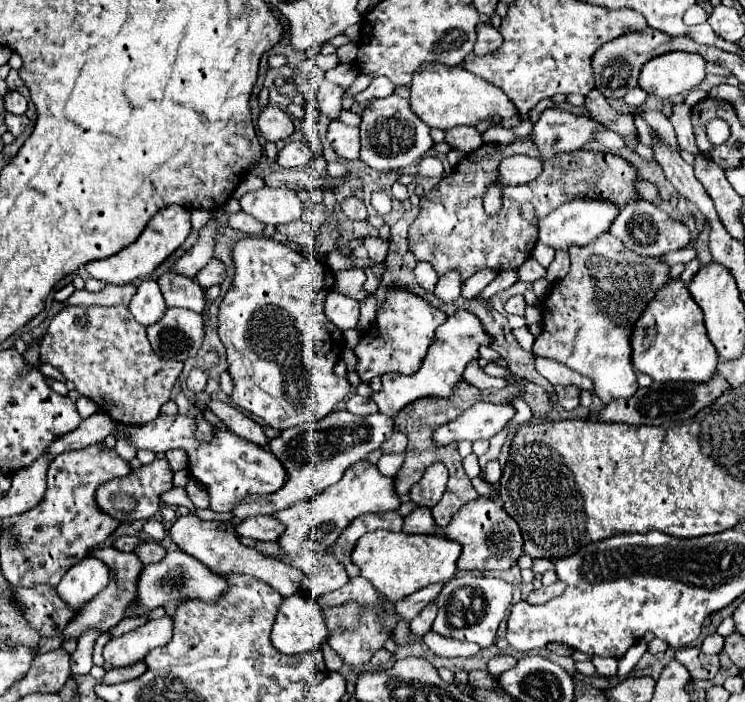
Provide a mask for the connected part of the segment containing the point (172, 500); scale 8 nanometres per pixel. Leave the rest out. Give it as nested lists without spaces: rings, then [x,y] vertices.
[[[171,488],[171,490],[163,492],[163,494],[161,494],[161,502],[163,502],[165,506],[187,506],[190,514],[195,515],[195,506],[191,500],[187,498],[187,494],[185,494],[183,488]]]

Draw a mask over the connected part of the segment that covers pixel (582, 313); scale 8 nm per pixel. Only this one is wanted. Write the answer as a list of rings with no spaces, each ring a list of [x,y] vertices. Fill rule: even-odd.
[[[603,234],[601,238],[587,246],[571,246],[569,254],[571,254],[569,274],[559,282],[553,282],[549,286],[547,298],[543,300],[541,306],[543,330],[535,338],[533,354],[563,362],[571,370],[587,376],[593,382],[593,394],[601,398],[605,404],[619,398],[631,398],[631,394],[637,392],[635,368],[631,364],[629,346],[631,328],[635,320],[641,316],[647,302],[655,296],[655,290],[669,282],[669,266],[663,264],[659,258],[645,258],[633,254],[623,246],[623,242],[619,242],[619,238],[611,234]]]

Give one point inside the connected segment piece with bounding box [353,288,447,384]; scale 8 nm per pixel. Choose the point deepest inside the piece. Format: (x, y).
(406, 324)

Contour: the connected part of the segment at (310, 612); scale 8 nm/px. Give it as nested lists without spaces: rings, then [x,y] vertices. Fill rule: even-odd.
[[[293,594],[283,600],[277,612],[277,620],[271,630],[271,642],[273,646],[283,654],[303,654],[309,650],[321,648],[321,644],[327,640],[327,628],[323,620],[323,612],[315,598],[311,594]]]

